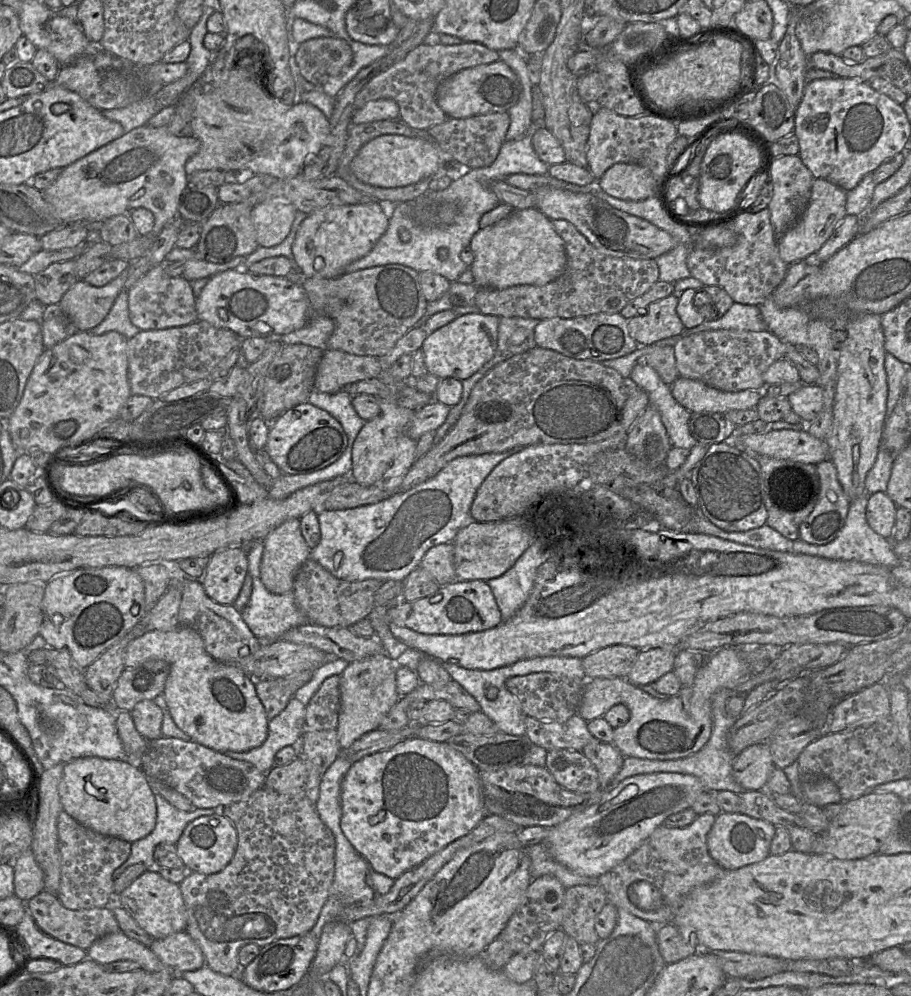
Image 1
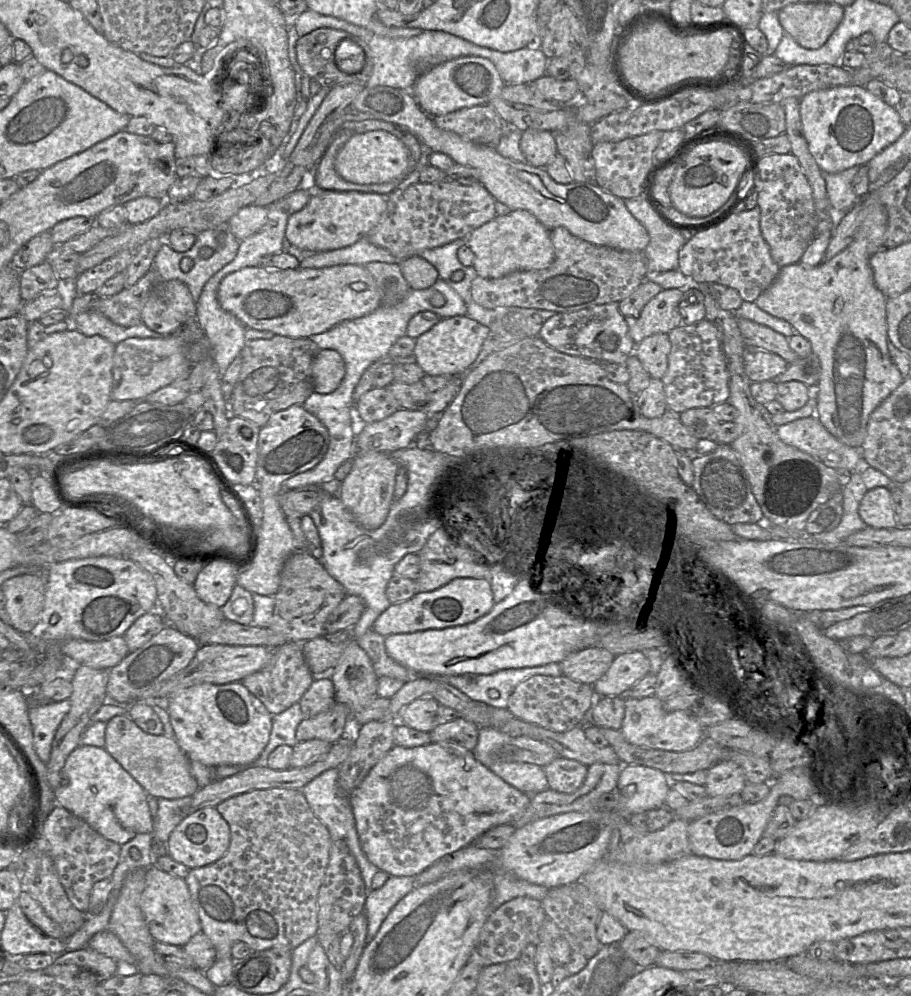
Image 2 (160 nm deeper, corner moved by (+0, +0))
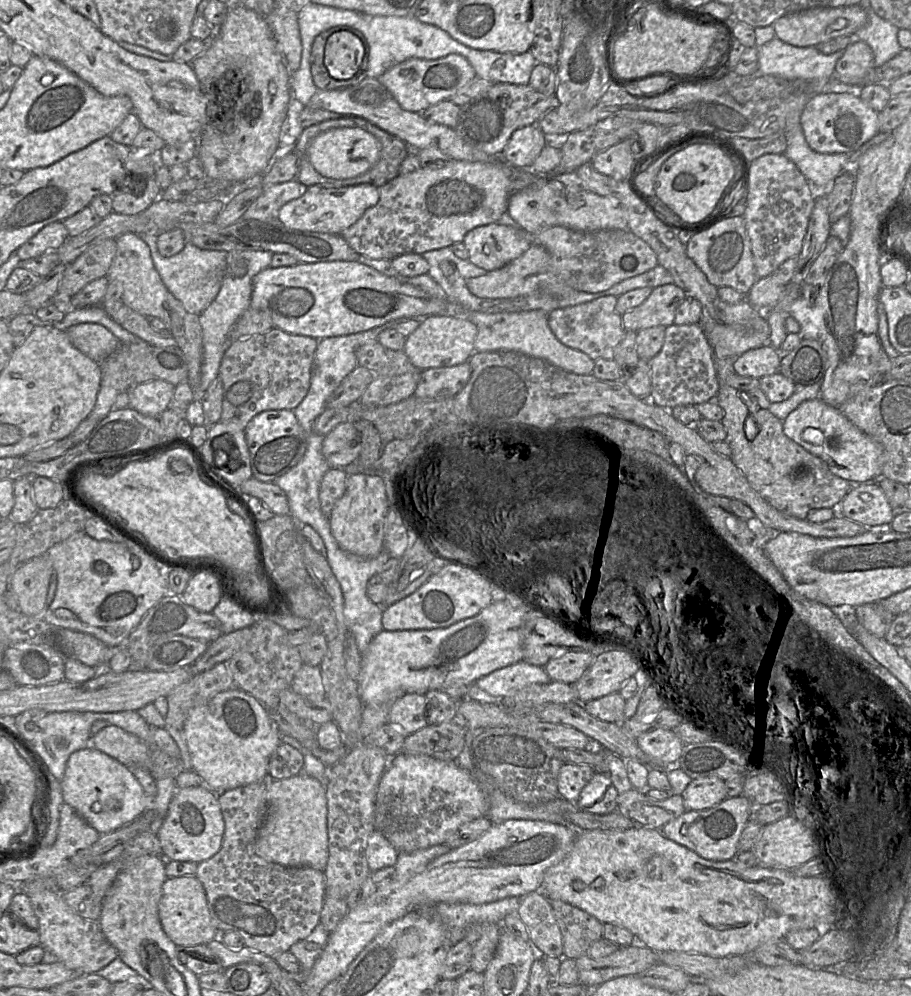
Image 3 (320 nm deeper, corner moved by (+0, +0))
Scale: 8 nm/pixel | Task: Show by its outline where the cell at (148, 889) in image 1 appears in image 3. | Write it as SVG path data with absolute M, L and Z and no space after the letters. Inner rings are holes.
M196 876L167 877L162 885L158 915L163 930L177 946L207 944L219 937L210 915L205 890Z

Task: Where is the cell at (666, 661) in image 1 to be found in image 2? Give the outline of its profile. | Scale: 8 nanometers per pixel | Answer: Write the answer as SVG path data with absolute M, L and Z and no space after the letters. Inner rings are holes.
M641 651L616 656L606 674L595 682L597 697L621 696L650 672L650 661Z

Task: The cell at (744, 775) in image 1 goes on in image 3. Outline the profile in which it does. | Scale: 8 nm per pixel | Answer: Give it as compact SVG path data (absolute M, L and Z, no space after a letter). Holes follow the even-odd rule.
M716 776L692 779L681 794L686 810L711 808L727 798L724 780Z

